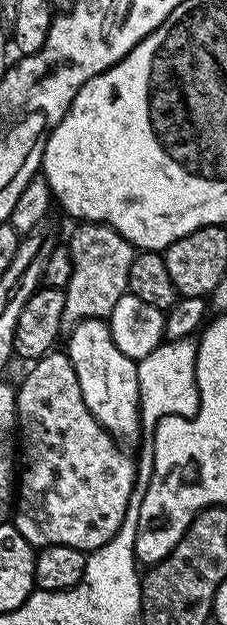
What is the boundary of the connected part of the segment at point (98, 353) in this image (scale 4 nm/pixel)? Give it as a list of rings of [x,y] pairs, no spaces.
[[[103,318],[88,319],[69,330],[70,349],[68,356],[74,365],[76,379],[80,383],[80,395],[84,395],[84,403],[88,411],[92,411],[95,419],[111,433],[115,439],[134,437],[140,433],[140,414],[138,411],[138,362],[133,361],[116,343],[110,334],[109,324]]]

